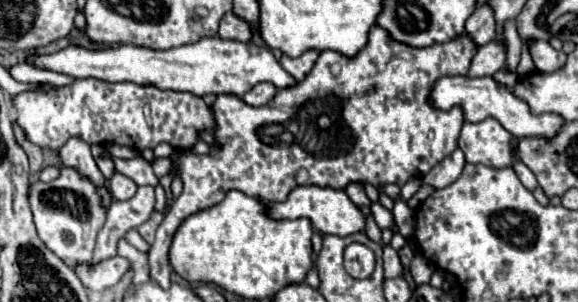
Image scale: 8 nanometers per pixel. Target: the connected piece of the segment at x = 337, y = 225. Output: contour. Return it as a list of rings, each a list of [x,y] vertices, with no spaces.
[[[298,186],[292,190],[286,202],[270,204],[268,210],[270,218],[282,220],[282,218],[310,218],[312,226],[322,234],[334,234],[334,236],[350,236],[356,232],[364,232],[366,216],[364,212],[346,196],[344,190],[332,190],[332,188],[320,188],[320,186]]]

